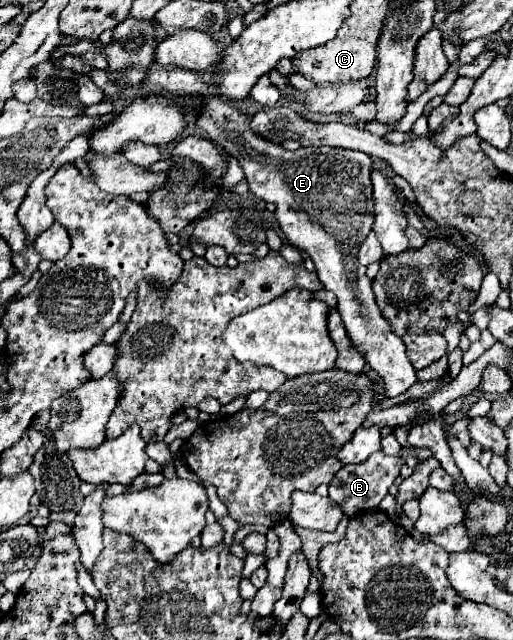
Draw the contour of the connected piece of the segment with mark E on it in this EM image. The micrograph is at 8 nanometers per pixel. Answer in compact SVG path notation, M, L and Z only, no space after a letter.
M152 64L144 82L144 92L164 96L202 96L204 106L198 114L198 128L212 136L210 140L220 150L230 150L244 168L250 190L276 204L276 216L286 240L298 250L306 252L314 264L316 274L326 290L338 298L338 312L344 328L356 350L364 354L366 364L380 376L384 384L384 396L396 398L418 382L416 370L406 358L404 342L392 332L386 318L380 314L372 292L372 280L366 276L366 268L358 266L358 246L366 240L374 220L374 198L370 194L370 170L372 160L368 154L344 150L344 148L300 148L296 152L262 142L254 138L250 130L250 118L234 110L230 102L214 98L210 82L202 72L190 72L184 68L158 68Z

